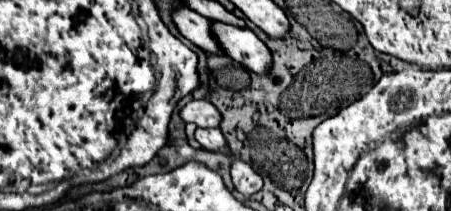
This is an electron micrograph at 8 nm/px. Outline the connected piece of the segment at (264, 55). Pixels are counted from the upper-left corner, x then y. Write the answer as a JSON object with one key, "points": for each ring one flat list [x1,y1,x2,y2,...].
{"points":[[215,22,215,30,229,58,233,58,243,68,259,76,271,74,273,54,265,46,265,42,261,42,249,28,237,28,237,26,227,26,223,22]]}

